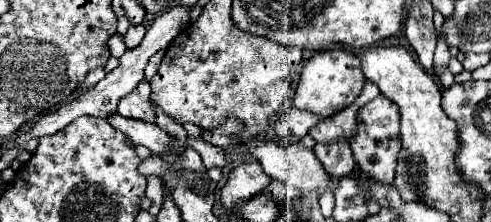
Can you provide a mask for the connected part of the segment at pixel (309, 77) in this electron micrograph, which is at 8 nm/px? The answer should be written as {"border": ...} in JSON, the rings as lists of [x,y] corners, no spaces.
{"border":[[[347,49],[319,51],[305,63],[301,71],[301,79],[299,79],[295,97],[293,97],[293,105],[297,109],[311,111],[319,117],[329,117],[349,107],[349,103],[353,103],[359,97],[363,83],[365,83],[365,75],[361,71],[361,61],[359,57],[355,57],[355,53]]]}

